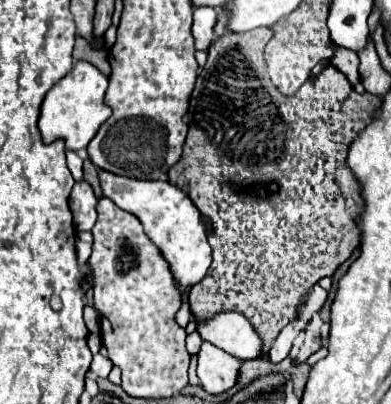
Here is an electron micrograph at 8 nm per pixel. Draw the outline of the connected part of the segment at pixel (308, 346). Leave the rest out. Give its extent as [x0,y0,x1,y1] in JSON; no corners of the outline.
[293,329,321,365]

